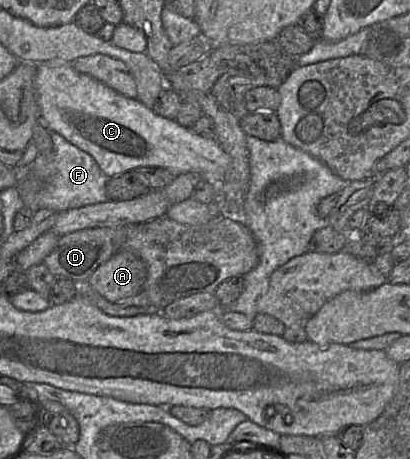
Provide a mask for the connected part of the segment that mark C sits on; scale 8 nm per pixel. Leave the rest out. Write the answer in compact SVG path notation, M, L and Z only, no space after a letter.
M36 64L34 87L41 110L39 123L90 154L109 178L140 167L161 167L175 177L183 173L196 173L216 187L225 180L231 158L216 138L202 137L176 120L159 116L137 98L128 98L118 93L103 82L78 72L71 64Z

